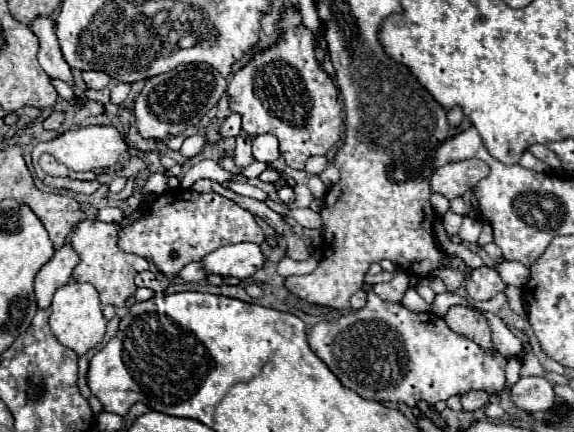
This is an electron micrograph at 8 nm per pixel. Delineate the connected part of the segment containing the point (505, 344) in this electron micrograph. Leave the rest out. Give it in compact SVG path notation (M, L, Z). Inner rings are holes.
M482 312L482 314L484 314L484 316L488 318L488 322L490 322L492 342L494 342L494 346L496 346L496 350L498 350L500 354L506 354L508 358L516 356L516 354L522 350L522 340L520 340L518 336L514 336L498 316L494 316L494 314L490 314L490 312Z

